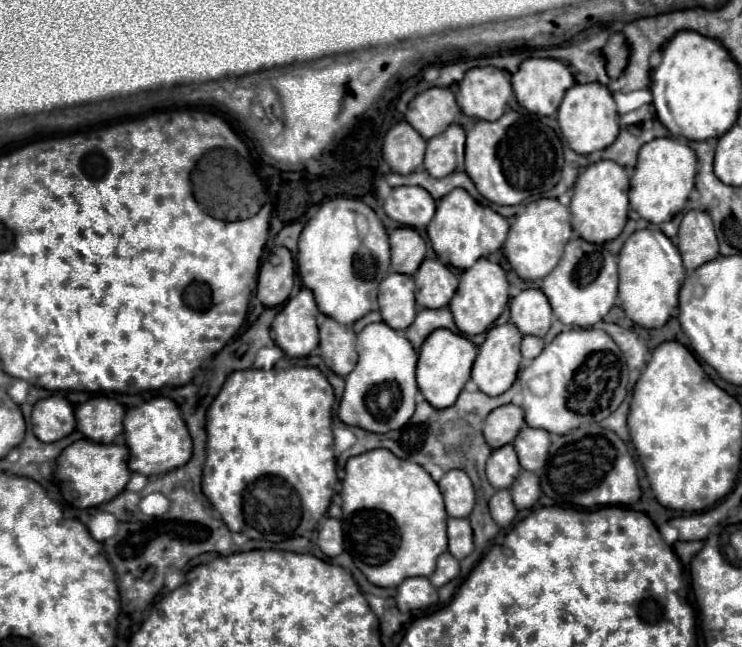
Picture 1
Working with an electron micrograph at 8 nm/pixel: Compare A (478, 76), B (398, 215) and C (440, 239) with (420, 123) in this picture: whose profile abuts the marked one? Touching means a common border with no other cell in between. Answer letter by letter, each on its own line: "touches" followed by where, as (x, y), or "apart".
A: touches (456, 103)
B: apart
C: apart

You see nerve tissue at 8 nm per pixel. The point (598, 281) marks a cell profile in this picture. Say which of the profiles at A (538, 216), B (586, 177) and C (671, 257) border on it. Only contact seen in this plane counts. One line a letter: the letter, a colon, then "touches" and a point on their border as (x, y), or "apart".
A: touches (559, 260)
B: touches (588, 240)
C: touches (616, 281)

